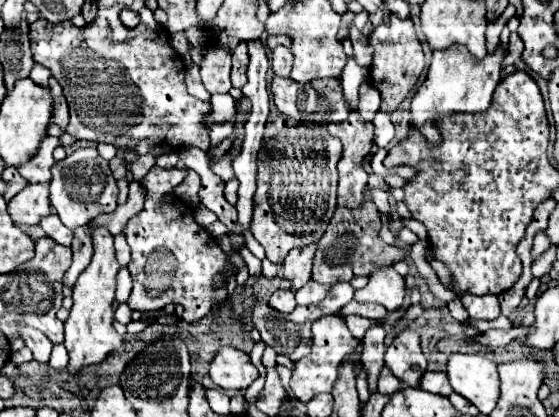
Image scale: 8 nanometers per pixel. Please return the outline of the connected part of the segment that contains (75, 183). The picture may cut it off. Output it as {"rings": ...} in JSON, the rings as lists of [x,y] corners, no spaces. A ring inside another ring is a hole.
{"rings":[[[80,148],[52,166],[50,202],[70,230],[88,224],[102,212],[112,212],[116,208],[116,198],[118,186],[112,178],[108,162],[96,152],[96,148]]]}

